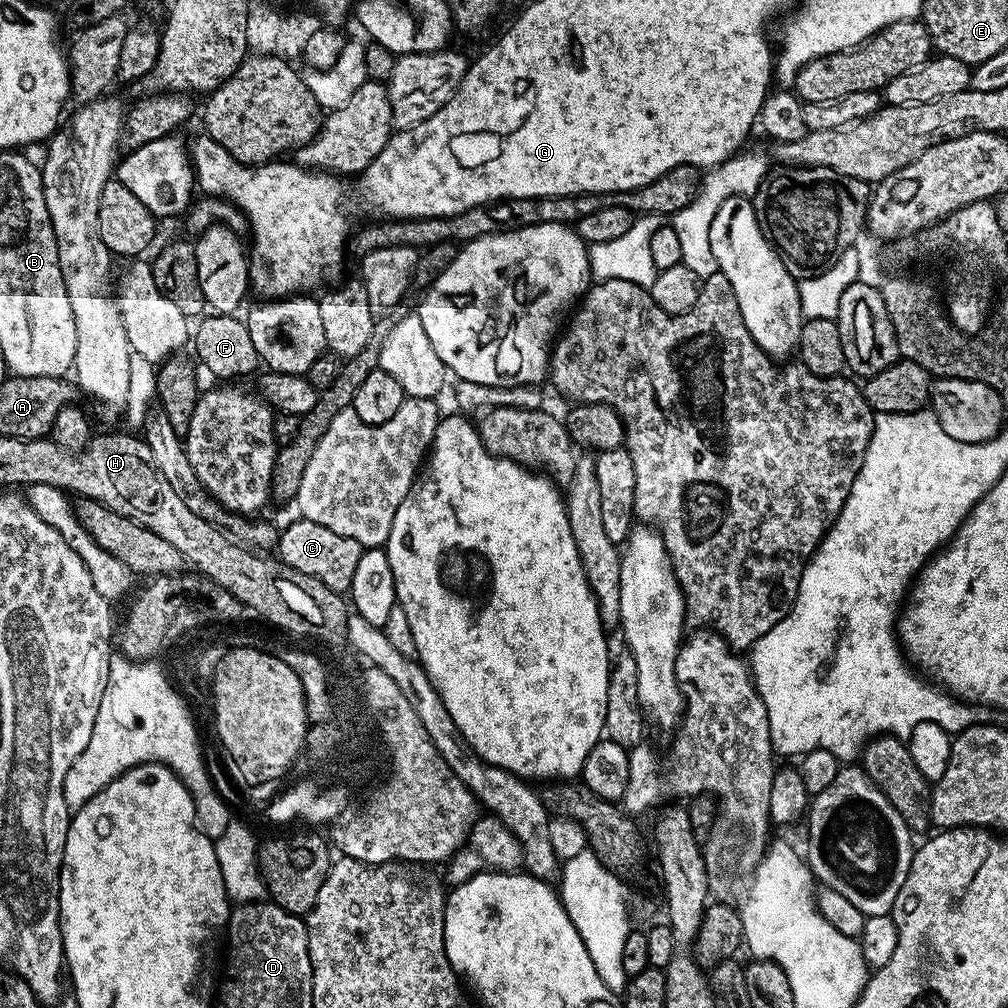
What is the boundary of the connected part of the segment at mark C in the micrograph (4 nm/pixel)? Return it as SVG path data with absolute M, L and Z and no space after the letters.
M301 519L282 530L278 536L277 557L299 573L318 578L335 593L345 595L351 588L352 576L364 551L362 544L352 538L334 533L326 526Z

